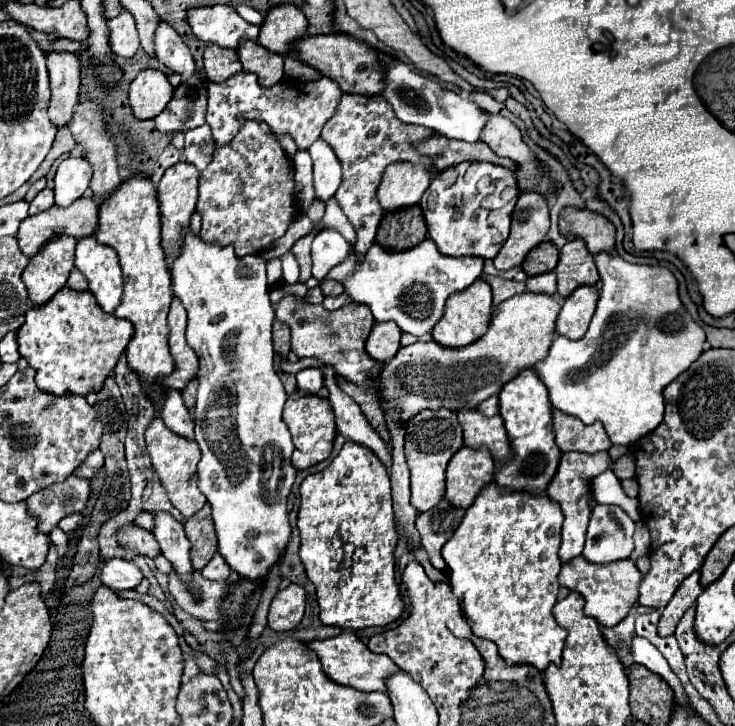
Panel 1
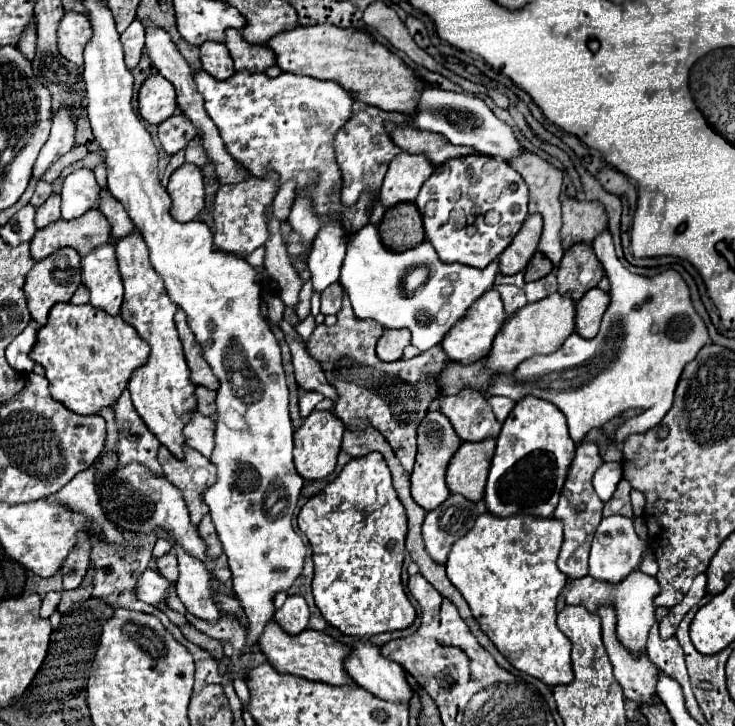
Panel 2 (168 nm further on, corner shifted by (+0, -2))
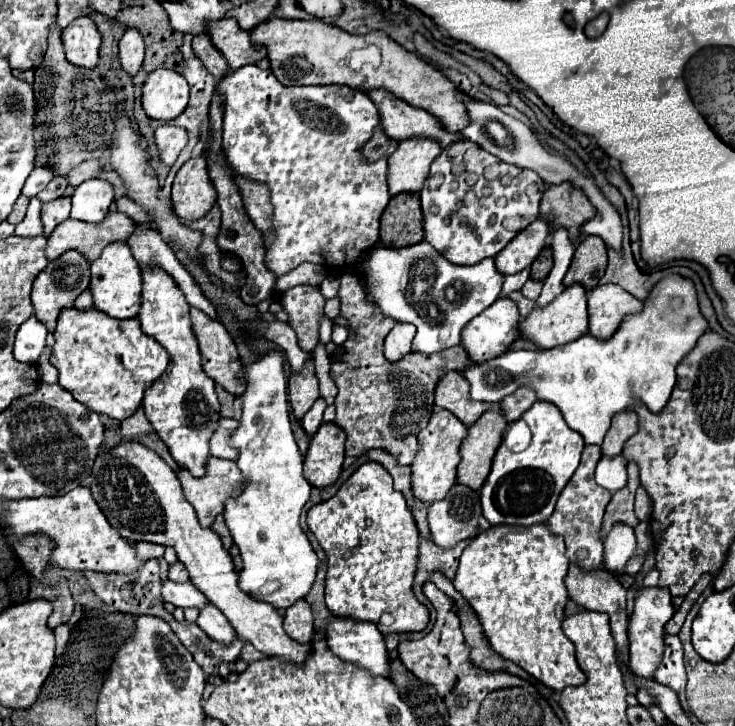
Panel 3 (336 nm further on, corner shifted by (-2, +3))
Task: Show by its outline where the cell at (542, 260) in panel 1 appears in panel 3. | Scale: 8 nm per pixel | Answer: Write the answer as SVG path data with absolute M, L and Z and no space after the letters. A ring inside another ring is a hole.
M544 246L530 268L530 278L532 280L544 280L550 270L552 270L552 250L548 246Z

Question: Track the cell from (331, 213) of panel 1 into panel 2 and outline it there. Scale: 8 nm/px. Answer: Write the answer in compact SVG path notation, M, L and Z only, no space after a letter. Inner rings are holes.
M366 225L362 231L354 233L347 243L340 285L348 291L356 317L374 319L388 329L408 329L412 333L412 345L420 349L420 353L434 345L442 345L446 333L456 325L456 321L466 317L470 305L488 289L492 289L498 273L498 261L492 261L486 269L444 263L428 241L402 253L390 253L384 249L374 225ZM418 265L428 267L430 279L420 289L406 293L404 279L408 271Z

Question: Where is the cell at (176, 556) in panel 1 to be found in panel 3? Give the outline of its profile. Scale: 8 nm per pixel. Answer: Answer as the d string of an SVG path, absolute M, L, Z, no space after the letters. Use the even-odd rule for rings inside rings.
M210 602L204 608L200 608L200 616L198 616L196 624L210 638L214 638L214 640L218 640L222 644L230 644L234 640L234 636L236 636L234 628L230 628L230 622L224 618L224 614L216 606L212 606Z

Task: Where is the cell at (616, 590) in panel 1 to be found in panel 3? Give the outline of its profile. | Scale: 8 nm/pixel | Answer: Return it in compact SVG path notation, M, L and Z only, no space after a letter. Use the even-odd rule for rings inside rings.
M640 588L638 596L634 600L634 610L630 614L628 622L628 638L630 638L630 668L634 674L640 674L644 678L654 676L656 664L660 662L660 656L664 652L664 624L672 618L672 596L666 588Z

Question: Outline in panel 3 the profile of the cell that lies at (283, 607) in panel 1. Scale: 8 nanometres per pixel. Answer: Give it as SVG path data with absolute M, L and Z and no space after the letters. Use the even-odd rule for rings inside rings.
M298 600L284 614L286 634L298 642L312 642L312 634L314 634L312 624L314 624L314 616L312 616L312 608L306 600Z

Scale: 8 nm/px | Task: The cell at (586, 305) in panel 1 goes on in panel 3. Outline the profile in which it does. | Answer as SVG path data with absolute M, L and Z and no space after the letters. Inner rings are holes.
M602 284L588 292L588 332L596 338L608 340L616 332L620 318L632 312L640 312L642 302L616 284Z

